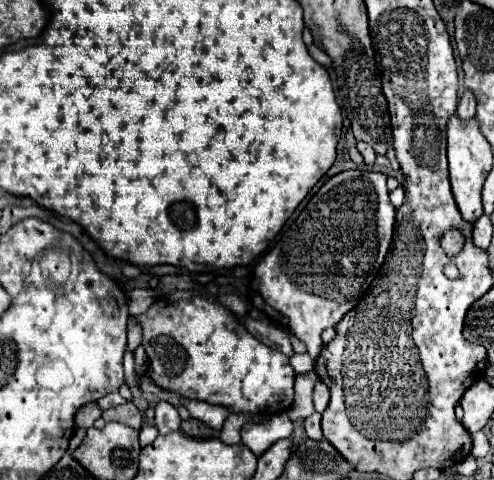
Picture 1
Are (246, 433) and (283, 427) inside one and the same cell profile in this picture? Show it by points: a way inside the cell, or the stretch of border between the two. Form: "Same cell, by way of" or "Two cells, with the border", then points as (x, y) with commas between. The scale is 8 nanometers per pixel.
Same cell, by way of (264, 436)

